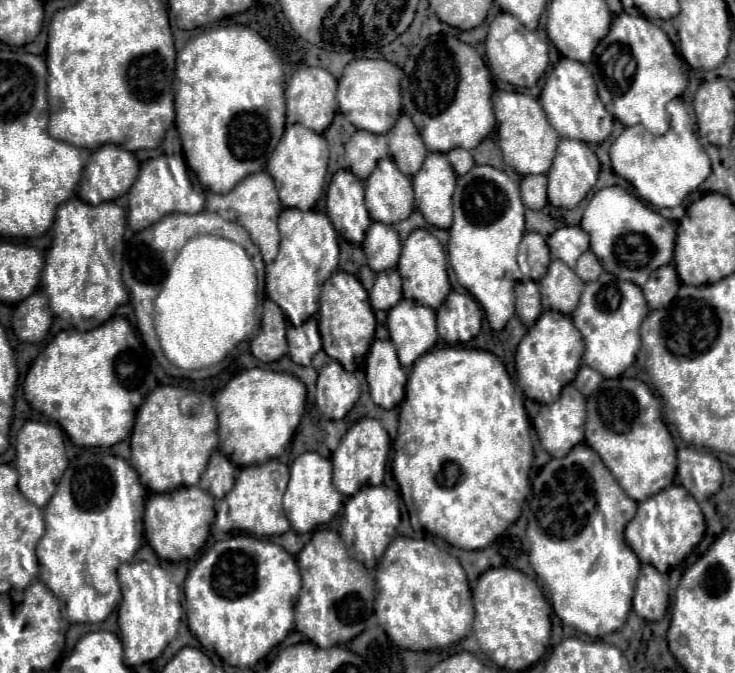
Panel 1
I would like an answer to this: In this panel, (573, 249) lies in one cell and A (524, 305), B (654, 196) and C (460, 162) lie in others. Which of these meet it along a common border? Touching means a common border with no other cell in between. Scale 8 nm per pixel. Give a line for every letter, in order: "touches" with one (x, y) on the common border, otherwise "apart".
A: apart
B: apart
C: apart

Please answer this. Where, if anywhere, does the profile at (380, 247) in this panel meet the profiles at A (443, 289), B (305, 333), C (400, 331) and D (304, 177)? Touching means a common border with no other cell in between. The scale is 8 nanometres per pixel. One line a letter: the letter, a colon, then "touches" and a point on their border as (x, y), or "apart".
A: touches (400, 254)
B: apart
C: apart
D: apart

